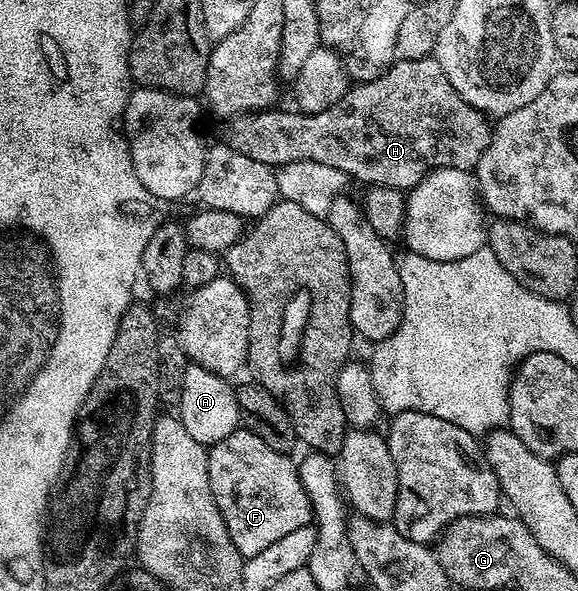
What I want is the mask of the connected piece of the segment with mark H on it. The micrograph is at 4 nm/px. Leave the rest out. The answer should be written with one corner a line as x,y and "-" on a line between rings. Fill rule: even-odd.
433,56
397,62
375,80
350,85
339,104
331,104
331,108
318,114
288,114
281,109
237,114
224,123
225,131
220,141
243,156
251,156
251,160
259,160
259,164
276,168
288,162
311,160
339,168
339,172
349,175
350,179
369,182
370,187
390,186
408,192
430,172
444,166
472,171
479,164
479,156
483,156
491,137
490,119
451,88
447,72
439,68

